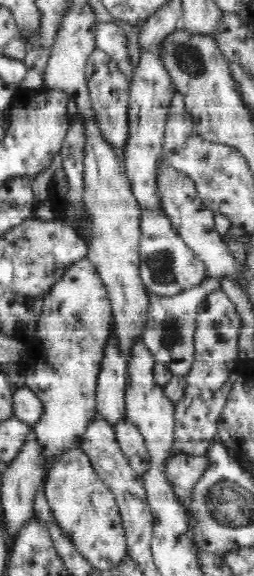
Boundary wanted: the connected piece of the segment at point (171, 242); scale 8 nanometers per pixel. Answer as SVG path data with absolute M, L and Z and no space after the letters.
M140 207L140 275L146 290L159 298L173 298L200 287L207 275L203 263L187 247L171 224L171 219L160 209Z

